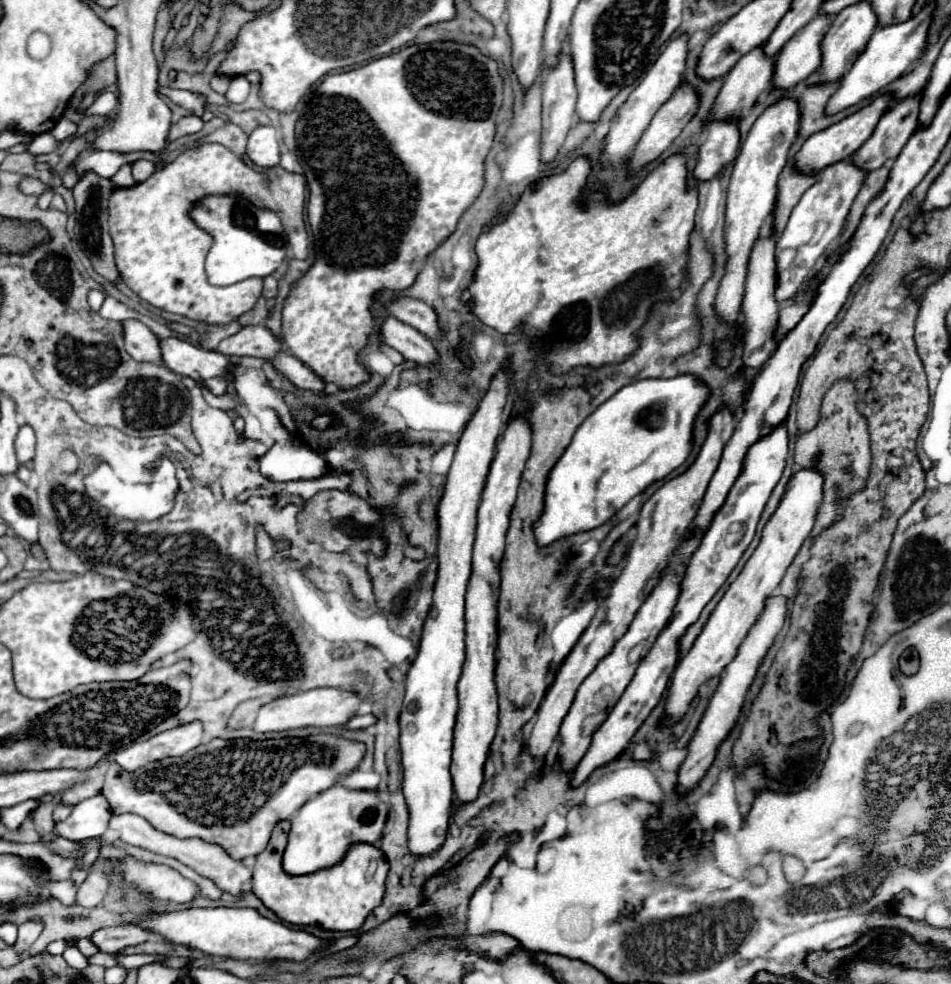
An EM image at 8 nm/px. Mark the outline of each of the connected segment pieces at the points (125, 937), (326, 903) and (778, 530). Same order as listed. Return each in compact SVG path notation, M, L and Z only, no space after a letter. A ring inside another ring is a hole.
M125 924L125 926L115 926L115 928L101 928L89 936L89 940L107 954L115 954L125 946L135 946L145 942L151 936L151 932L135 926L135 924Z
M281 822L267 848L257 856L253 866L253 894L291 926L321 926L331 932L353 932L363 926L369 914L385 896L385 878L389 864L381 850L371 844L355 844L339 866L319 870L307 876L287 876L281 868L281 856L287 844L289 822Z
M799 468L797 472L793 472L775 512L769 516L767 524L763 526L761 540L753 550L751 558L745 562L735 582L731 582L731 586L727 588L725 596L721 598L711 618L707 620L705 628L701 630L701 636L697 636L693 648L677 664L665 700L665 716L661 718L661 724L673 726L681 722L689 710L689 704L697 696L699 686L709 678L719 676L725 670L725 666L731 662L731 658L735 658L735 650L743 640L743 634L747 634L747 630L755 624L755 618L759 618L759 610L763 610L763 598L775 592L785 570L789 568L801 544L809 536L817 508L823 502L823 482L825 478L817 468Z

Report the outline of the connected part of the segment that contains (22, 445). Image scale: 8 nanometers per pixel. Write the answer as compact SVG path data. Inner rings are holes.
M21 426L17 438L15 438L15 450L19 464L25 464L35 454L35 432L31 426Z

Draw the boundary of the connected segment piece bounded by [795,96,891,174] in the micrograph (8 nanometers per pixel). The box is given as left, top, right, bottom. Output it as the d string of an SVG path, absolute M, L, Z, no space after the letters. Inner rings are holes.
M879 96L879 98L875 98L869 106L861 108L859 112L855 112L853 116L847 116L847 118L843 118L841 122L829 126L827 130L809 136L809 138L803 142L801 150L795 154L795 168L797 168L801 174L817 174L817 172L825 170L827 166L831 166L831 164L835 164L835 162L847 160L847 158L871 136L871 130L875 130L877 122L879 122L879 118L883 116L883 112L887 110L889 102L891 102L891 96Z

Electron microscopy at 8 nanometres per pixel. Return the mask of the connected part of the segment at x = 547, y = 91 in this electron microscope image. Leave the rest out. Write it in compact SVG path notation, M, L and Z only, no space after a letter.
M561 54L559 64L551 70L547 70L543 78L543 130L541 130L541 164L551 164L555 156L559 154L559 148L573 124L575 114L575 102L577 102L577 90L575 90L575 76L573 76L573 62L567 54Z

